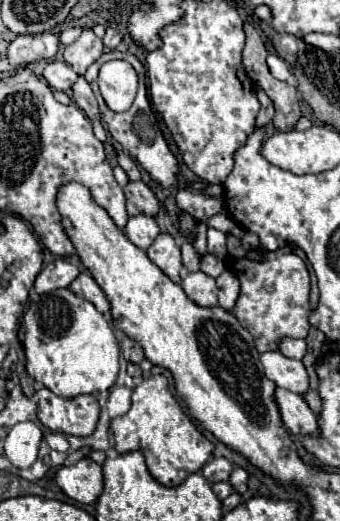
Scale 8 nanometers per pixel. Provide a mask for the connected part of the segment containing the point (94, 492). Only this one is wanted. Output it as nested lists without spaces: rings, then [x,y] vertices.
[[[81,458],[73,466],[63,466],[55,480],[57,486],[79,504],[93,504],[103,490],[101,466],[91,458]]]

